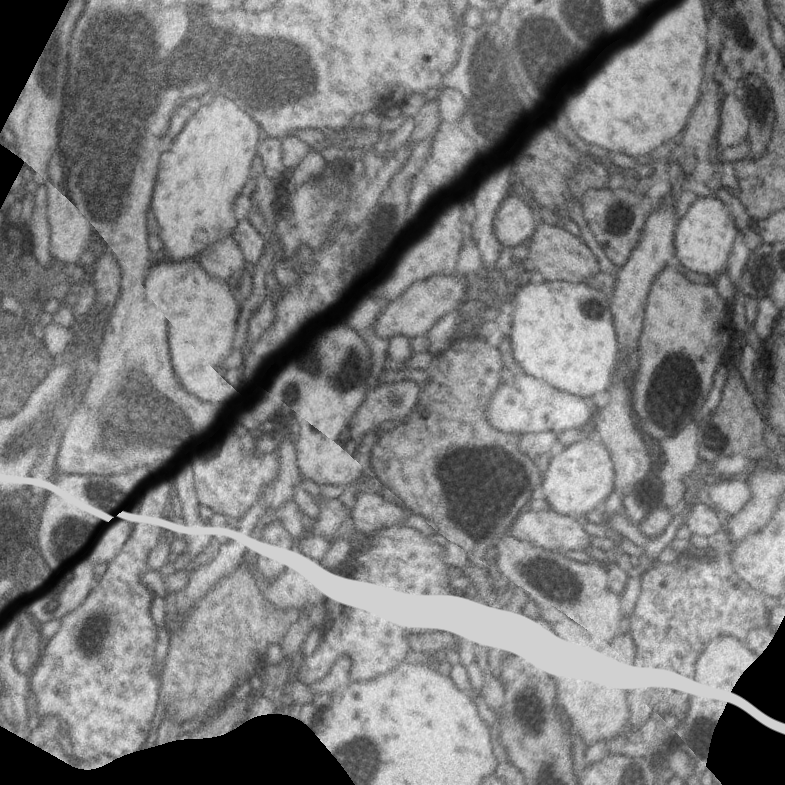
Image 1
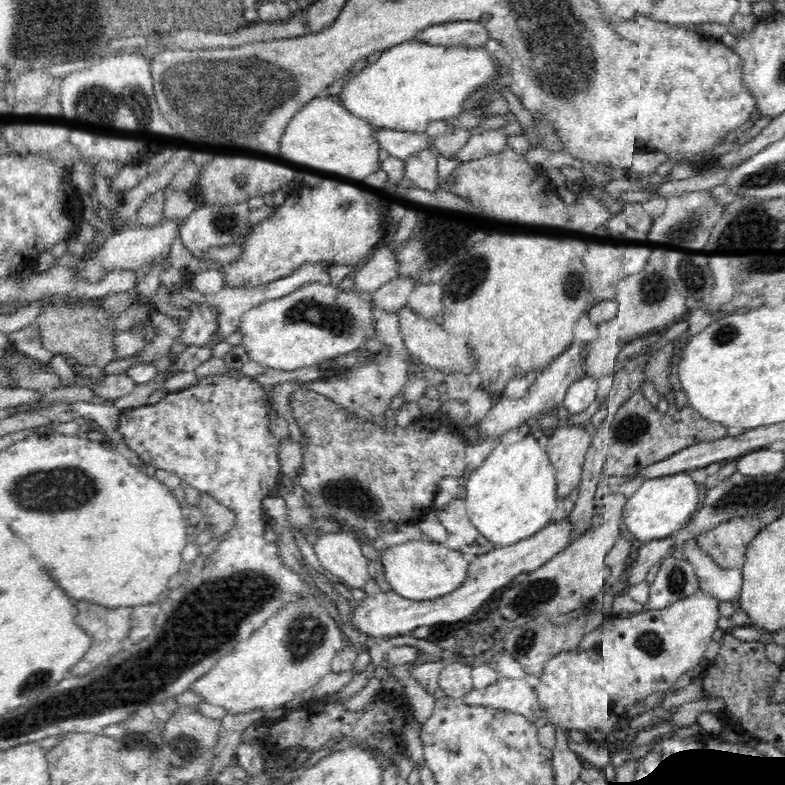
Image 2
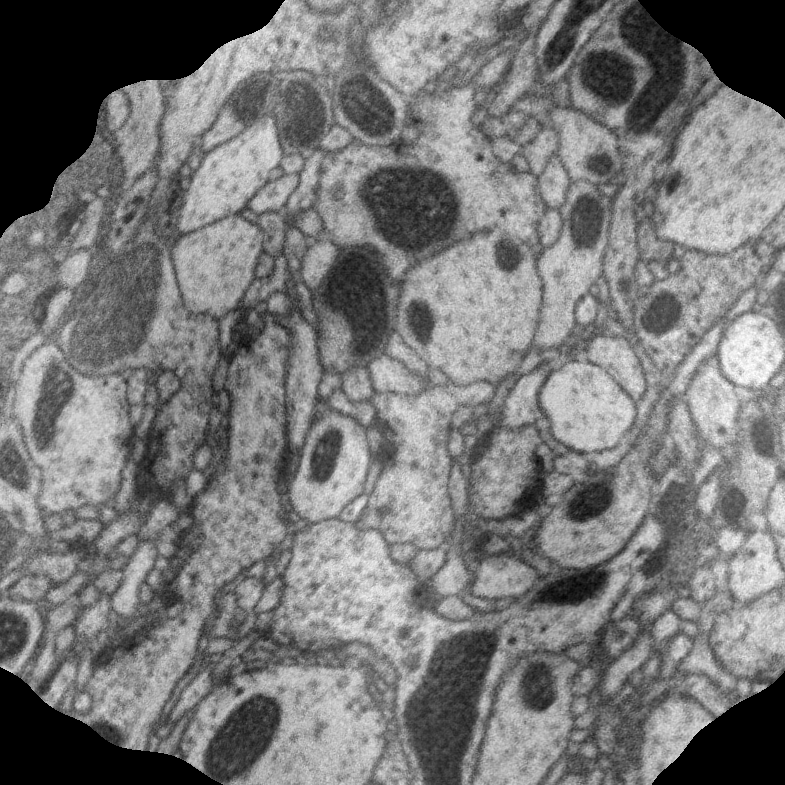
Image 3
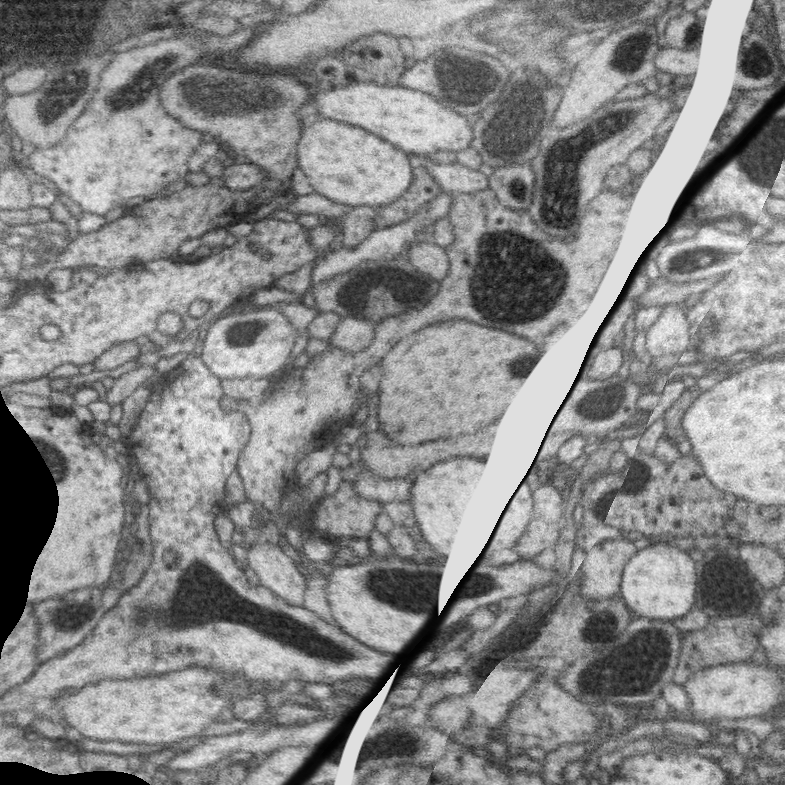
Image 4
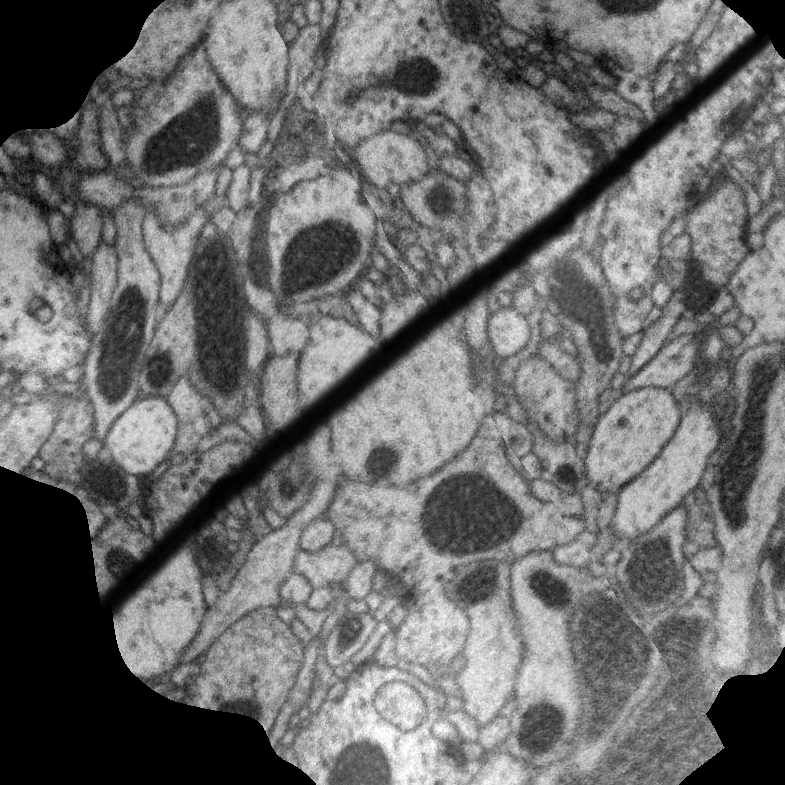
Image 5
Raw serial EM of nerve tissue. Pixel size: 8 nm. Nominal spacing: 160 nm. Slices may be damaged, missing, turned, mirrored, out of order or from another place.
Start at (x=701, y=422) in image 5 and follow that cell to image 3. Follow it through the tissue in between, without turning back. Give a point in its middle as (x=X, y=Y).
(x=228, y=178)

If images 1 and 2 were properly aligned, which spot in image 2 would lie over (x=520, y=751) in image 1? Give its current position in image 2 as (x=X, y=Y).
(x=178, y=615)

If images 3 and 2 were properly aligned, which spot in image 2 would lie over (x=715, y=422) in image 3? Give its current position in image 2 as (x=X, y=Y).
(x=586, y=572)

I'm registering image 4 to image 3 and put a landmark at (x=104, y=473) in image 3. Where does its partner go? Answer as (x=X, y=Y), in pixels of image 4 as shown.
(x=111, y=191)

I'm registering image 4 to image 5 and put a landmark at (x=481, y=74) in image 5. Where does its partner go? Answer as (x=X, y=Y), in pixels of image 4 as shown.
(x=162, y=521)

